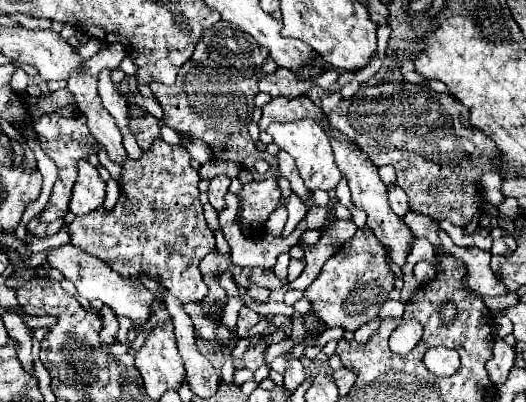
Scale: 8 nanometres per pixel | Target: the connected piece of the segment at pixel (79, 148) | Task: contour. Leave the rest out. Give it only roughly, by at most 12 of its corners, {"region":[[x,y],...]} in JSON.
{"region":[[83,115],[41,117],[33,129],[59,177],[41,221],[63,219],[77,161],[95,151]]}

